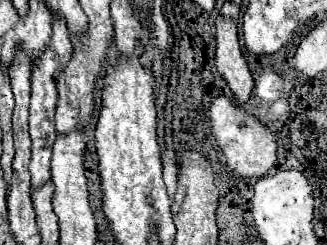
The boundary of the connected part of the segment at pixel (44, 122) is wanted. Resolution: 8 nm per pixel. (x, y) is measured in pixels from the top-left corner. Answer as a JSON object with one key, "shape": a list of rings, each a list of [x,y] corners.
{"shape":[[[53,20],[51,44],[31,74],[31,106],[29,106],[29,132],[31,132],[31,142],[33,142],[33,146],[31,146],[33,156],[31,156],[31,166],[29,166],[29,170],[31,170],[31,192],[35,192],[37,188],[41,188],[45,182],[51,180],[49,160],[51,160],[53,142],[57,138],[57,134],[55,134],[55,108],[57,108],[55,80],[59,78],[59,72],[71,60],[71,50],[73,50],[73,44],[69,40],[69,32],[67,32],[65,22]]]}

